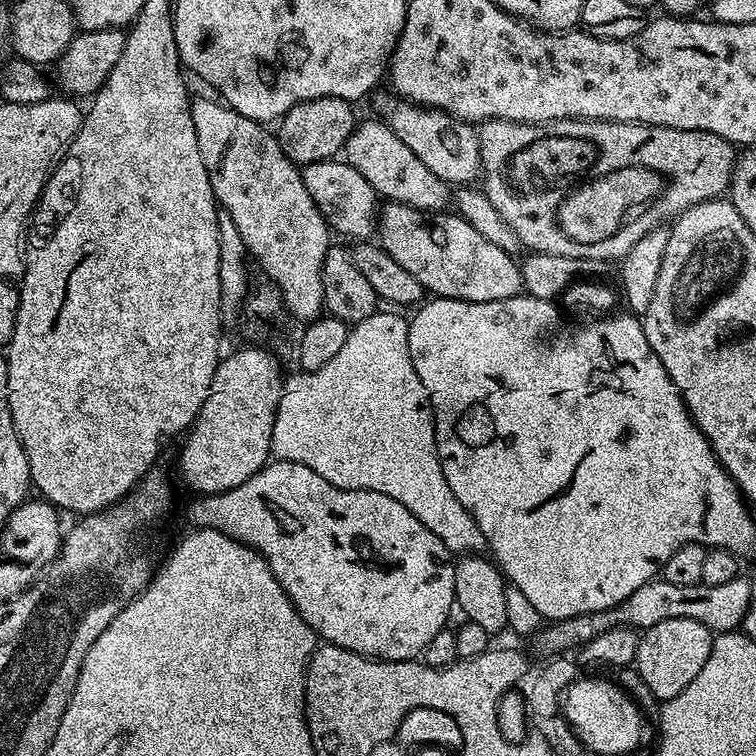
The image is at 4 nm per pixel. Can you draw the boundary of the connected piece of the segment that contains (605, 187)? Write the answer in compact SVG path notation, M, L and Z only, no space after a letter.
M486 120L479 125L480 133L480 171L482 173L482 191L493 203L495 210L514 230L521 245L532 252L558 254L566 258L583 260L619 261L647 232L653 231L665 220L671 221L690 206L703 200L715 200L729 191L732 183L732 171L736 165L737 149L729 142L702 130L678 130L670 126L657 124L634 124L626 120L552 120L549 124L515 124L509 120Z

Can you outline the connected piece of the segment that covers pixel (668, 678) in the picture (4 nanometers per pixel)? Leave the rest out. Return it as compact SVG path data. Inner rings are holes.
M670 618L667 622L658 622L658 626L650 626L640 632L635 670L642 682L650 686L650 694L654 694L657 701L669 700L682 694L682 690L694 682L698 670L706 666L713 639L712 631L702 622L694 622L694 618Z

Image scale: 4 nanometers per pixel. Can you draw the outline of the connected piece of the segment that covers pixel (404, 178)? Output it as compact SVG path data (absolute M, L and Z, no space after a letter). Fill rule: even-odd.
M371 118L357 123L356 129L344 143L343 159L368 182L377 195L387 201L410 205L425 212L444 210L450 204L450 188L442 178L438 178L414 155L414 150L398 138L394 129L379 119Z

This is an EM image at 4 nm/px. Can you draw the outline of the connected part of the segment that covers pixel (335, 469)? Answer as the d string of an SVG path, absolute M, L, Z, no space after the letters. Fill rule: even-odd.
M377 310L370 318L362 318L362 322L349 327L346 342L330 362L317 372L296 370L285 379L274 418L271 455L310 466L314 474L322 474L326 482L339 488L361 488L394 498L453 554L483 553L488 543L482 530L478 530L478 522L458 502L454 490L450 490L450 482L446 482L446 474L442 474L436 449L436 417L432 415L426 386L422 386L422 378L414 371L414 362L410 362L408 320L396 312L399 311Z

